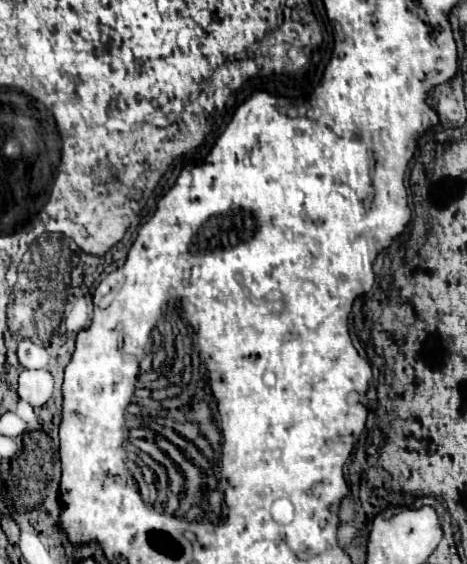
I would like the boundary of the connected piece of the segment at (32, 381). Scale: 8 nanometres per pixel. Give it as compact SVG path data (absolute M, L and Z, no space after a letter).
M24 369L18 379L18 395L32 407L42 407L52 397L54 379L46 369Z

